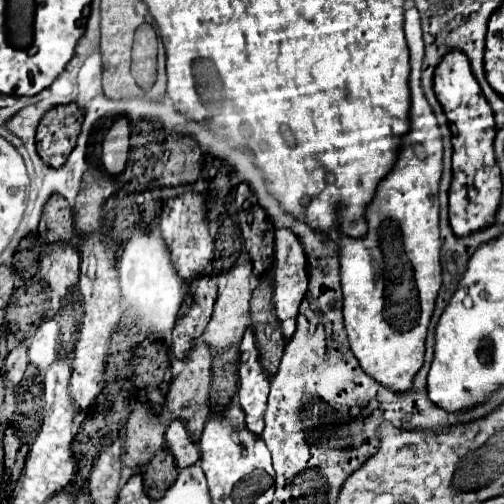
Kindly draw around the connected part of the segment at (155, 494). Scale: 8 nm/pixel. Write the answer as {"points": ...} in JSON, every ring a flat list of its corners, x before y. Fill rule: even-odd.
{"points":[[168,448,160,450,148,466,144,466,144,488,152,500,158,500,166,494,172,482,178,476,178,466]]}

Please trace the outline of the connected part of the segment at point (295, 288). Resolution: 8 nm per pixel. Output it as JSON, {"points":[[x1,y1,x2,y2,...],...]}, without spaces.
{"points":[[278,228,276,230,276,246,274,246,274,308,276,316,280,320,282,332,286,338,290,338,296,330,296,316,298,316,298,306,308,290,308,262,306,254,300,242,300,236,292,234,288,228]]}

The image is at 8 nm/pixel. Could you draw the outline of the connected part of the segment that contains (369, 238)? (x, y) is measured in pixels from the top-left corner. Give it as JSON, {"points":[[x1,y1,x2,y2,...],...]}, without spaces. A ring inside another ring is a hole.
{"points":[[438,156,438,158,424,158,424,162,414,158,414,160,406,160,406,164,412,166,412,168,408,168,406,174,400,174,400,160,394,162,390,174,386,174,380,180,380,184,376,186,374,198,372,198,372,202,366,208,366,226,368,226,366,236,362,236,362,238,348,238,344,234,338,240,338,246,340,246,340,250,338,250,338,258,340,258,340,284,342,284,342,294,344,294,344,322,346,322,346,332,348,332,350,348,352,348,354,356,358,358,360,366,364,368,364,372,368,372,374,380,378,380,380,384,388,386,394,392,408,390,412,386,414,374,420,370,420,366,424,362,424,338,426,338,428,322,430,322,430,316,432,316,432,310,434,310,434,302,436,302,436,296,438,296,438,290,440,290,440,284,442,284,440,232,438,232,438,198,436,198,440,174,442,174,442,156]]}

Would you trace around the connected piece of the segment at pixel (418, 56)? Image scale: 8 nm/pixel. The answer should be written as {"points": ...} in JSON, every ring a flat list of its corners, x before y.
{"points":[[408,8,404,12,404,32,406,42,410,48,410,76,420,76,420,66,424,58,424,42,422,42,422,30,420,30,420,14,416,8]]}

